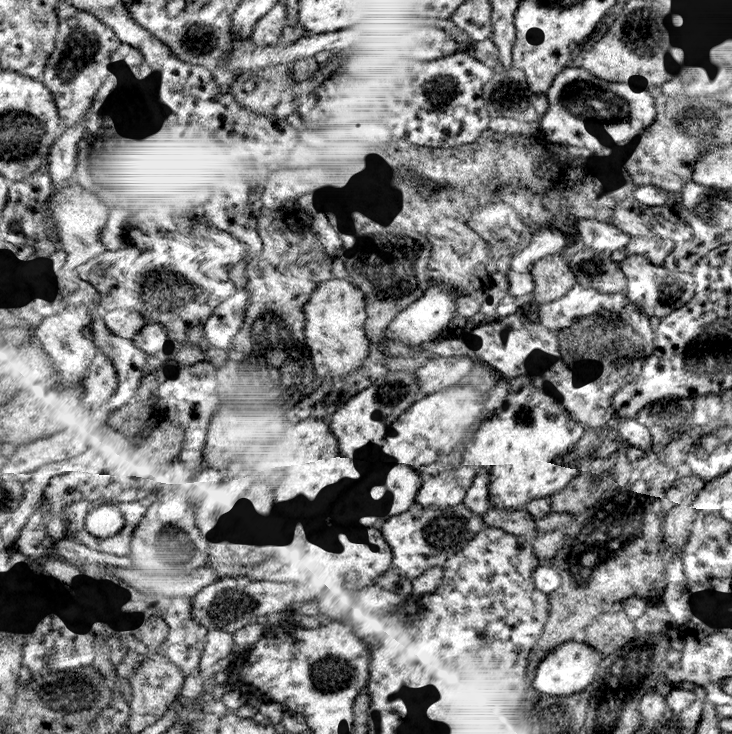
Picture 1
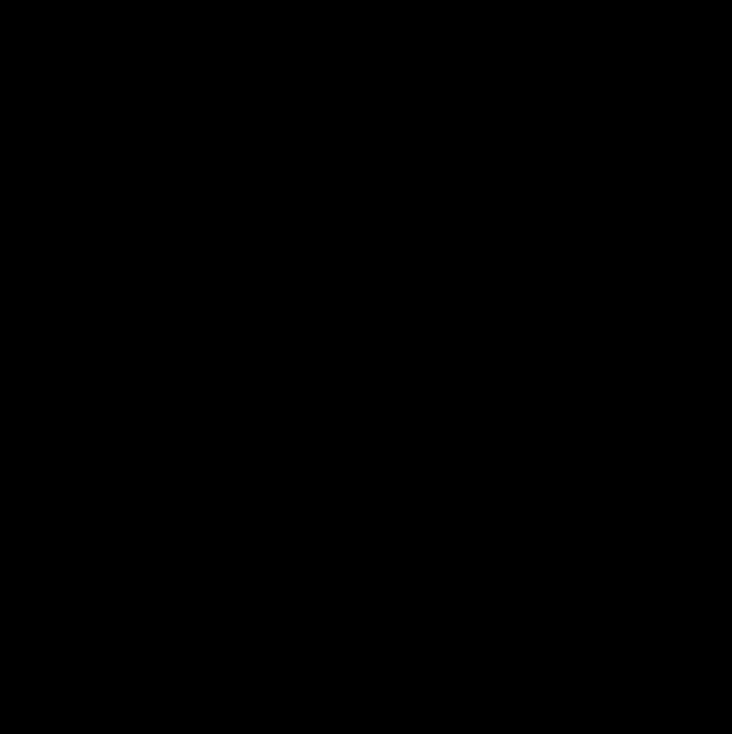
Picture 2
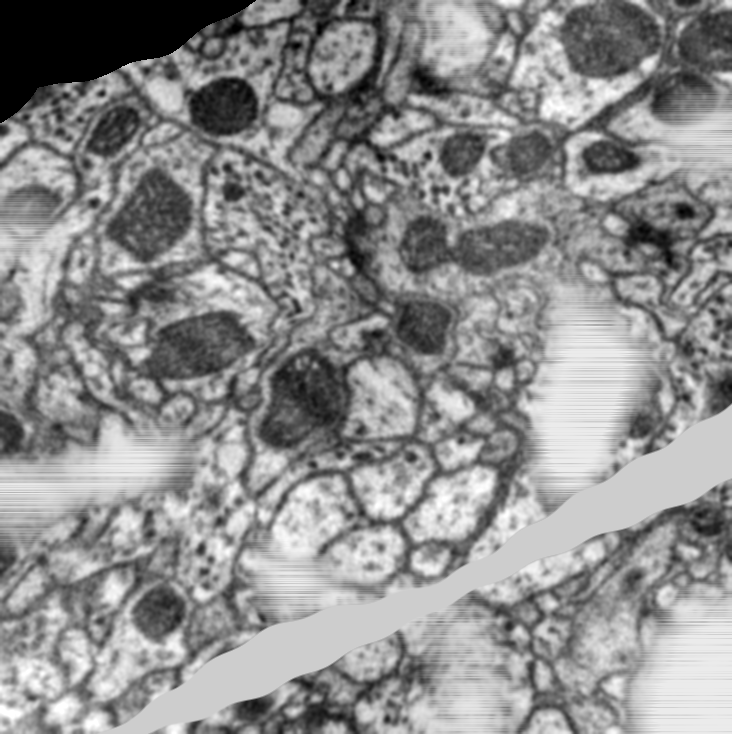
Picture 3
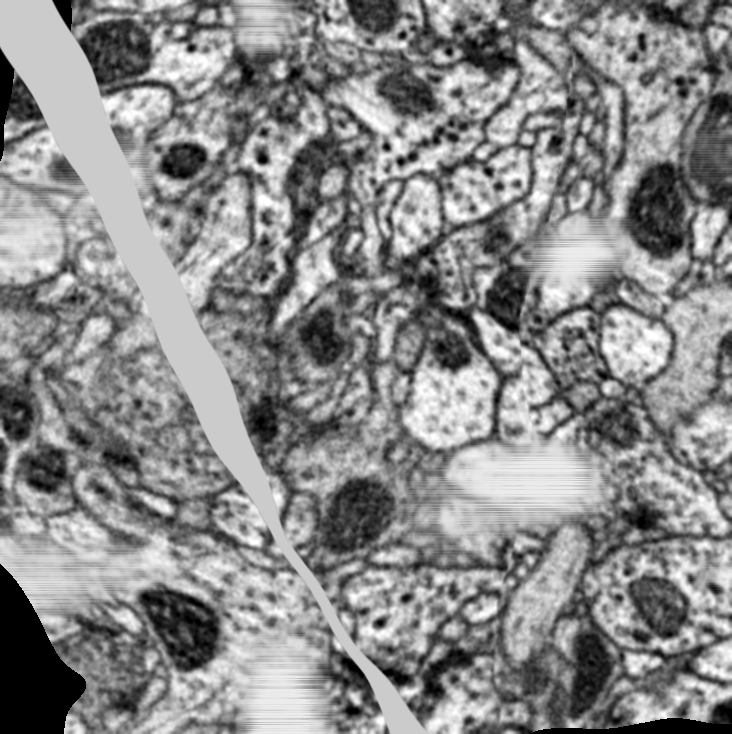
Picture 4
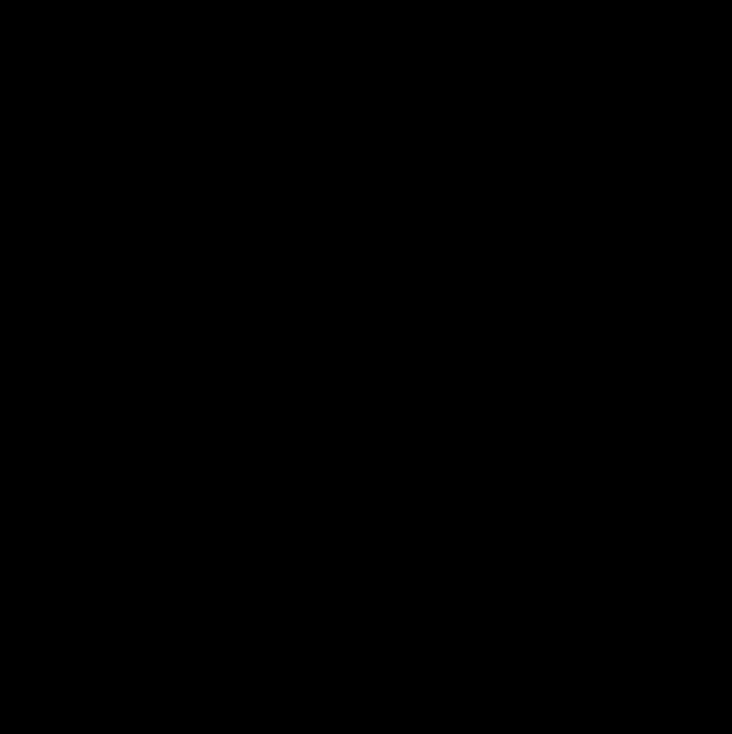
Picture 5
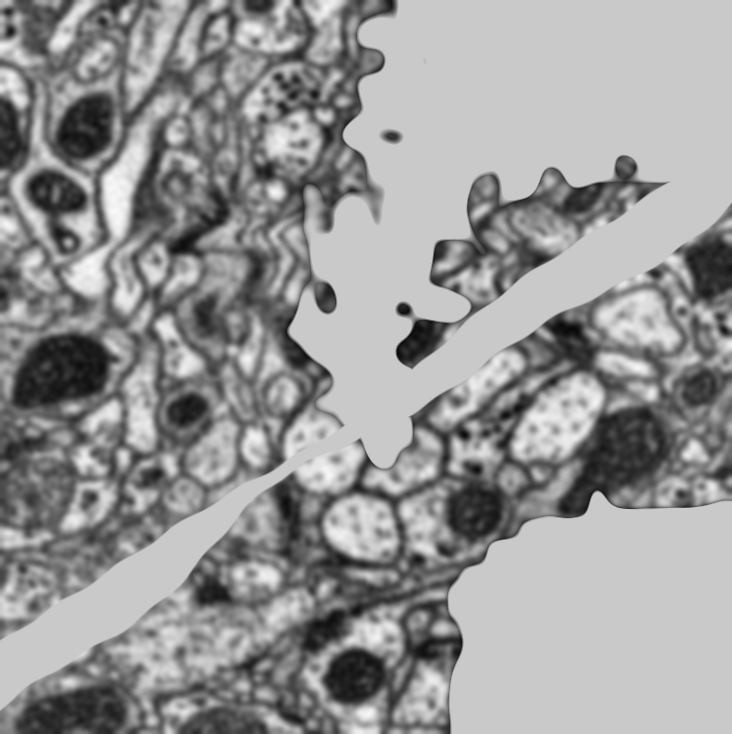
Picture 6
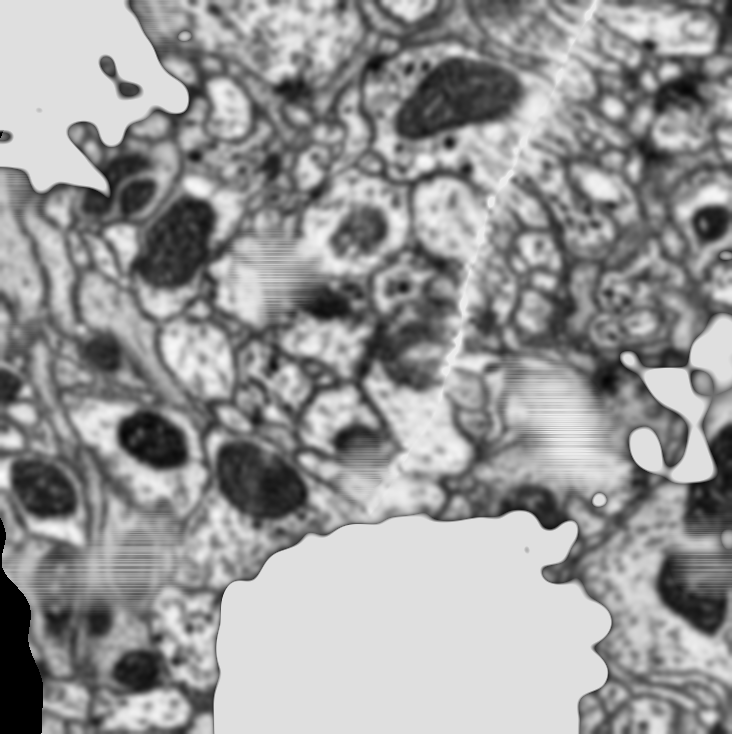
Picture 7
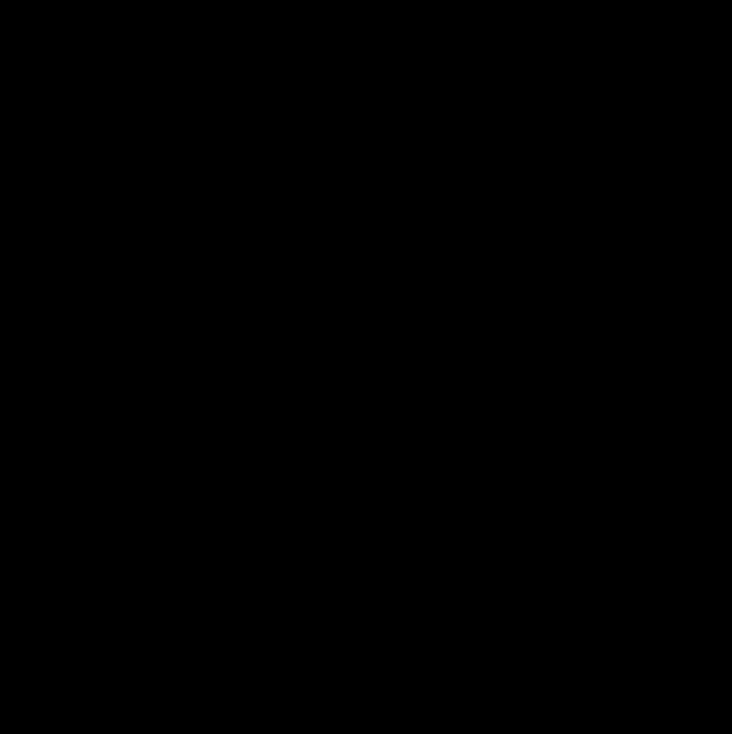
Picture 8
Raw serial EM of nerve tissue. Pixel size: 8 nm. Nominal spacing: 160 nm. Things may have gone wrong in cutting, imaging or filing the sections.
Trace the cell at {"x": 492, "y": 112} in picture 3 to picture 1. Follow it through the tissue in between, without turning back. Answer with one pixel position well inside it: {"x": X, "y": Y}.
{"x": 424, "y": 45}

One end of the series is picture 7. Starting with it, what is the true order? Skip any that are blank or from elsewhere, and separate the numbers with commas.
7, 4, 6, 1, 3

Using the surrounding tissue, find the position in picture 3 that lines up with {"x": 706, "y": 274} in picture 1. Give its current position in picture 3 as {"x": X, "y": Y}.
{"x": 711, "y": 313}

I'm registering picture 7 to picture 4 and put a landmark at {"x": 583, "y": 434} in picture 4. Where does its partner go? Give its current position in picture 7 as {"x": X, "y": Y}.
{"x": 300, "y": 496}

